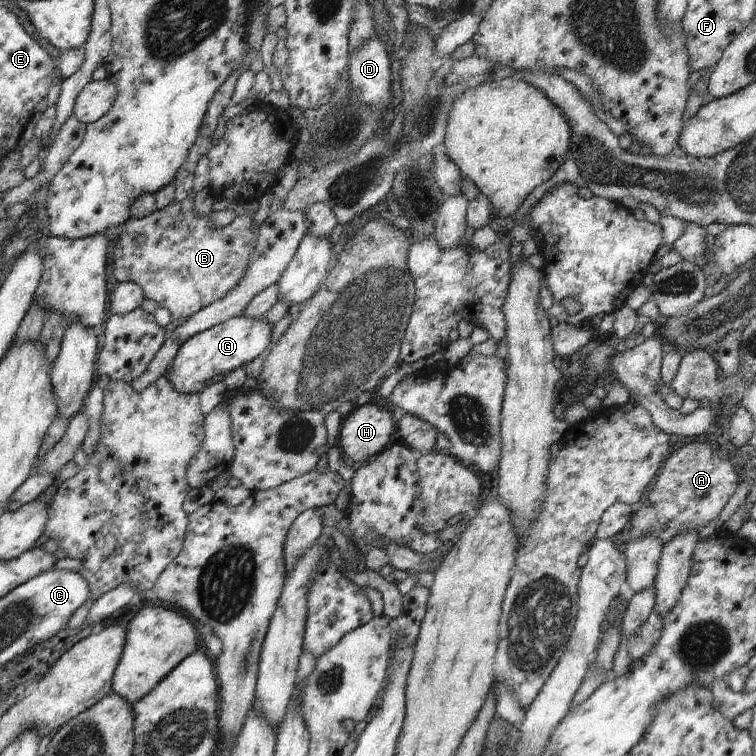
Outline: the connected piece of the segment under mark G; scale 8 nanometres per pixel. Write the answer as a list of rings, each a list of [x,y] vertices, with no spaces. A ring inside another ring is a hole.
[[[238,316],[225,320],[181,344],[165,377],[178,392],[201,393],[208,385],[222,381],[231,370],[243,367],[268,350],[272,344],[270,335],[273,327],[264,319],[252,317]]]

